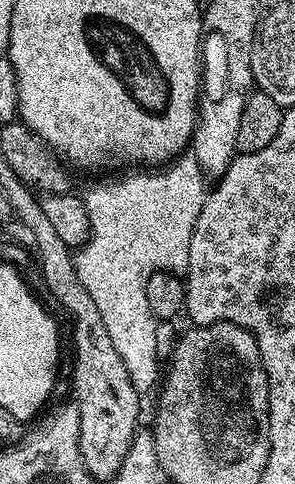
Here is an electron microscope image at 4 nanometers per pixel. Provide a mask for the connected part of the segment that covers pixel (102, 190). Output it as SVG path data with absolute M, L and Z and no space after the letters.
M191 155L176 157L169 164L160 167L145 167L140 171L126 173L129 173L126 177L109 181L106 185L97 185L89 194L84 194L90 233L84 245L73 253L73 266L79 275L79 283L87 287L87 295L91 295L95 307L99 307L100 317L111 335L111 342L119 353L119 359L123 359L123 367L127 367L127 375L132 379L137 392L145 395L159 381L159 358L155 347L155 327L158 320L151 307L147 307L147 279L151 279L153 273L181 275L188 270L191 235L195 231L199 211L203 211L207 178Z

